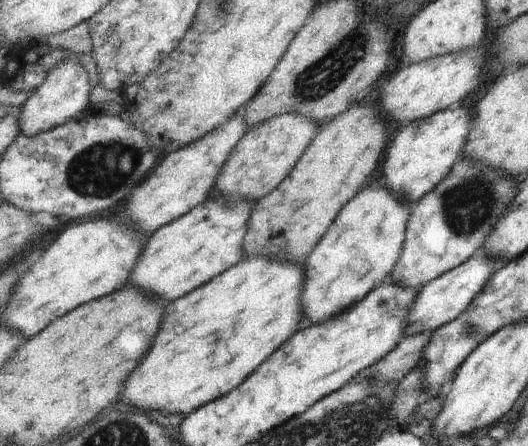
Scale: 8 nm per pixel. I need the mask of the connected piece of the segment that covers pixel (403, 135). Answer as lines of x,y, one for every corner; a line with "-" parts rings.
465,107
443,109
431,117
399,127
387,149
382,173
385,186
393,194
404,196
410,203
419,202
451,174
455,163
464,155
463,149
469,142
469,135
471,117

